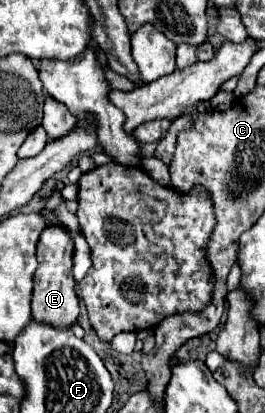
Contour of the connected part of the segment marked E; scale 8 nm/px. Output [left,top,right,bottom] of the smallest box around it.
[31,210,79,328]

